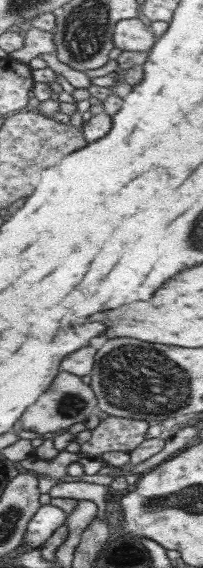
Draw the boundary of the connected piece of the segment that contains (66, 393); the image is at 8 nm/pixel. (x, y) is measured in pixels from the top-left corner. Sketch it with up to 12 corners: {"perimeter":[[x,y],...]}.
{"perimeter":[[59,372],[23,412],[39,434],[84,423],[98,412],[94,390]]}

